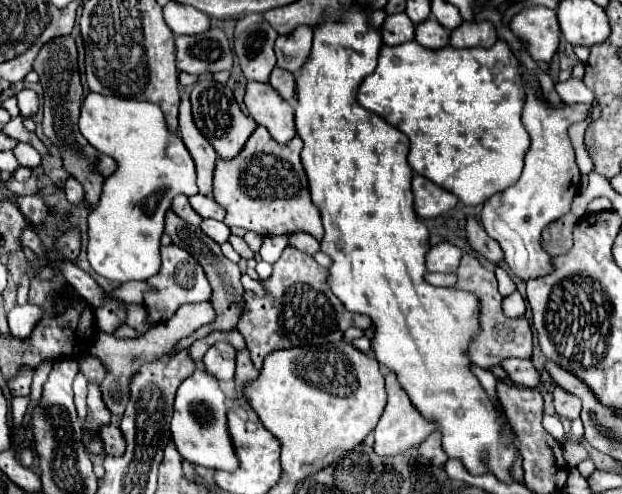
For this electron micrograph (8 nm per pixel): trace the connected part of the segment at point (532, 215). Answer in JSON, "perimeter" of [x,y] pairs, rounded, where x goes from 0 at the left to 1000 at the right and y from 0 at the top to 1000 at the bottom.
{"perimeter":[[[836,128],[836,156],[846,184],[839,249],[855,277],[855,298],[846,310],[836,362],[814,387],[797,391],[785,407],[778,407],[772,427],[772,455],[778,460],[785,480],[801,488],[801,496],[807,500],[820,549],[833,565],[849,569],[887,553],[887,520],[871,496],[871,464],[916,427],[920,403],[932,379],[932,346],[926,334],[926,310],[913,273],[913,257],[942,245],[952,213],[887,213],[875,196],[868,172],[852,168],[852,156],[862,156],[862,144]]]}

